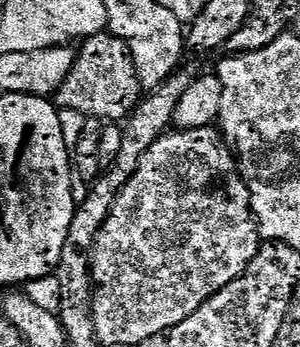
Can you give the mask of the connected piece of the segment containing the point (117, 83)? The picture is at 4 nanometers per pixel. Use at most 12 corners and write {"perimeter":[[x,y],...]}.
{"perimeter":[[83,39],[54,91],[61,111],[123,119],[138,90],[123,42]]}

